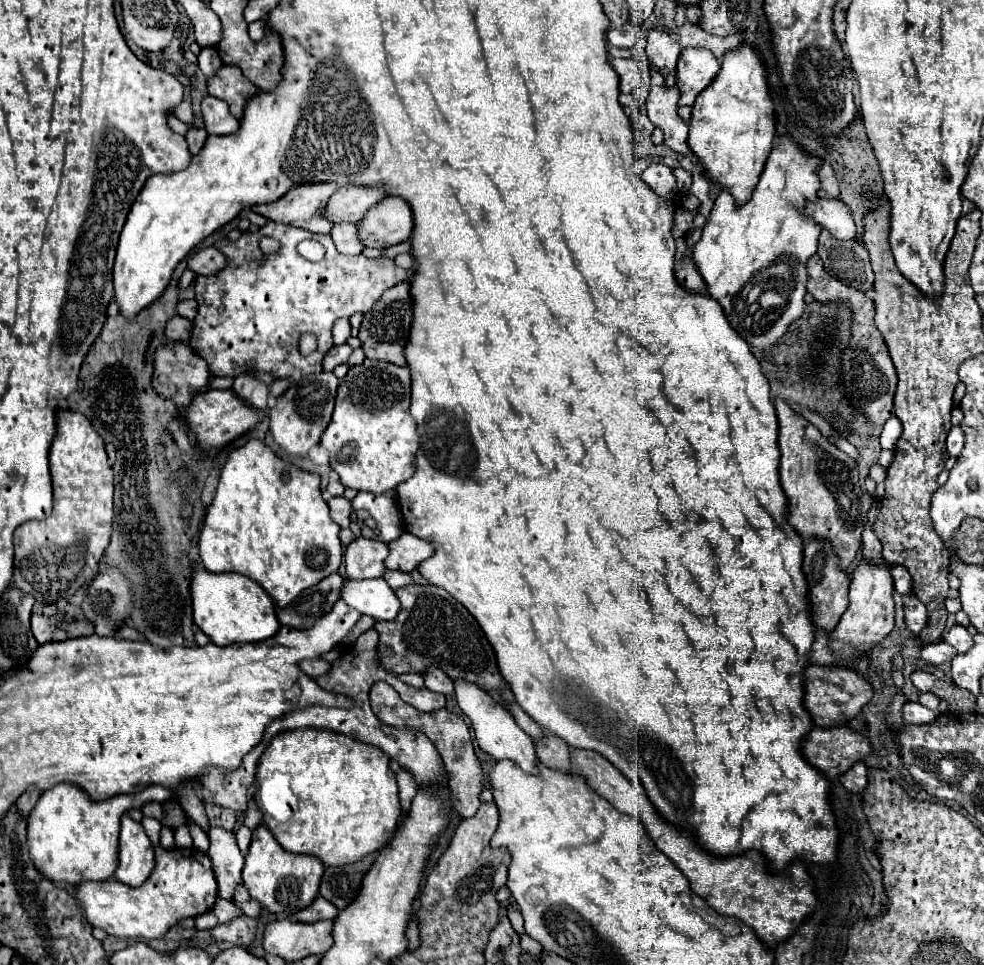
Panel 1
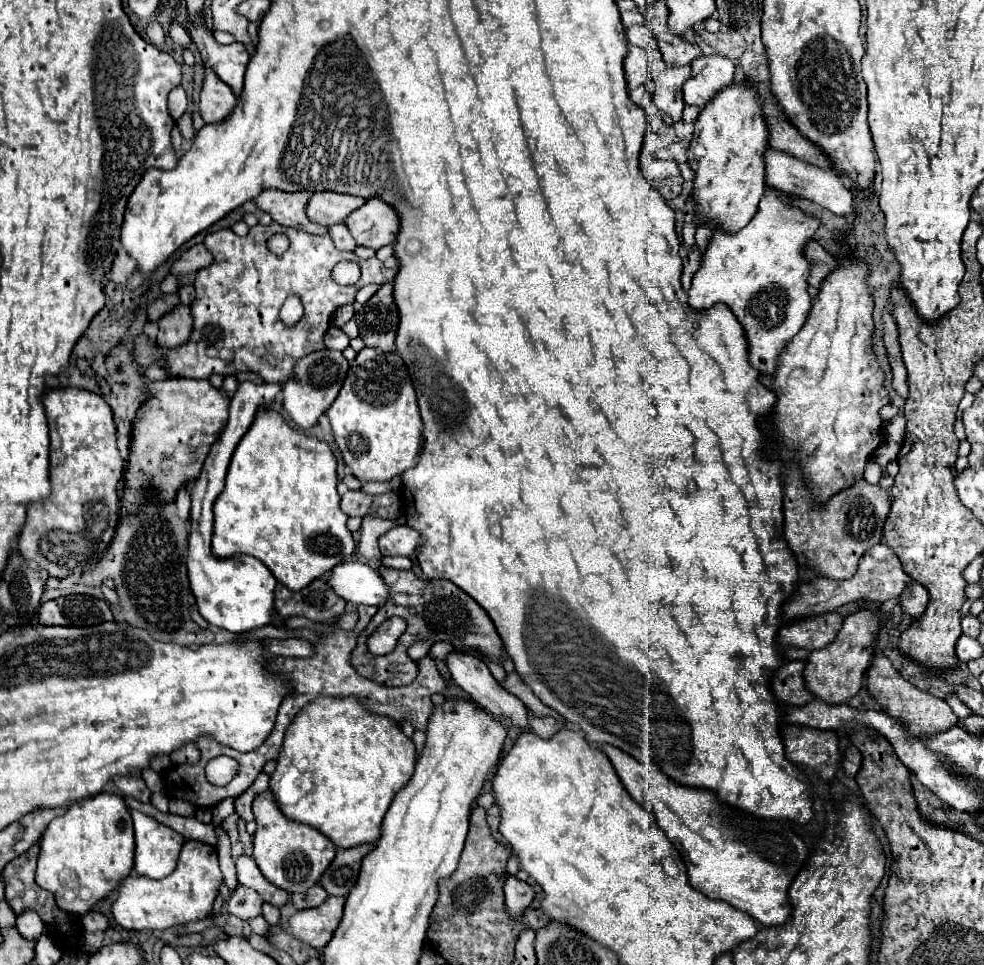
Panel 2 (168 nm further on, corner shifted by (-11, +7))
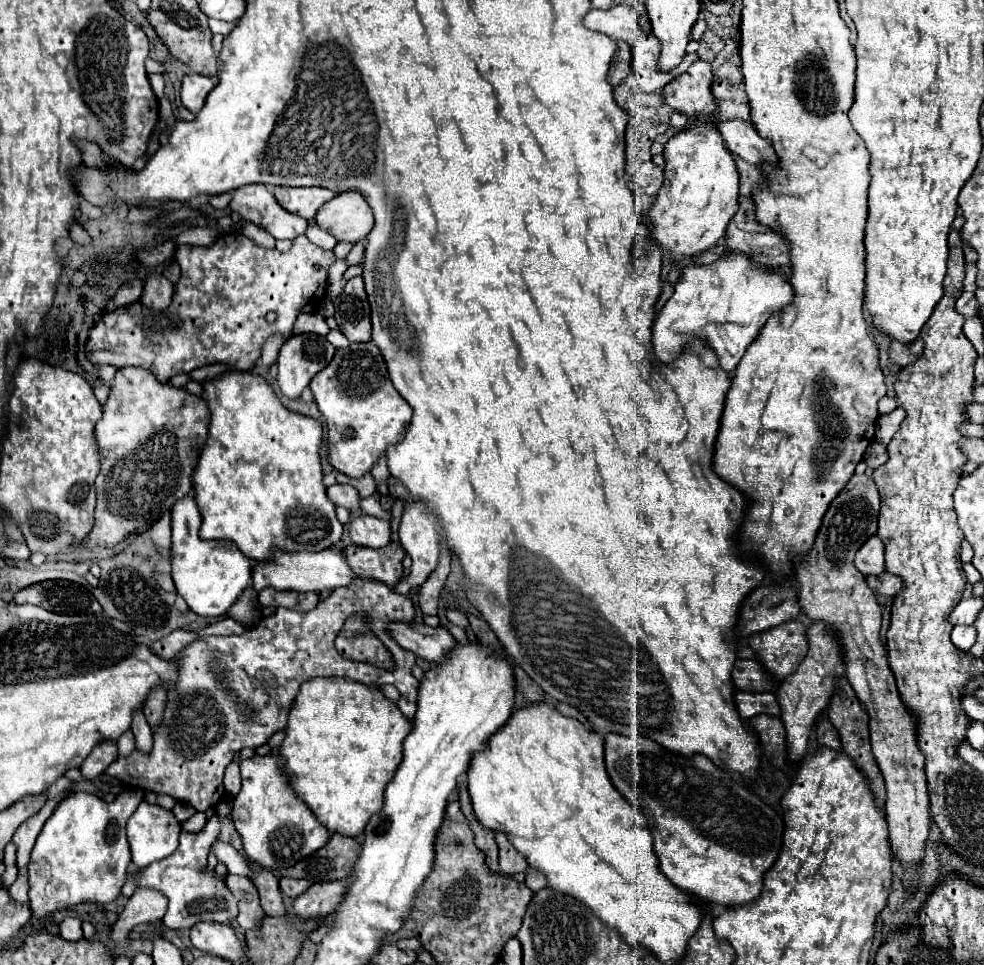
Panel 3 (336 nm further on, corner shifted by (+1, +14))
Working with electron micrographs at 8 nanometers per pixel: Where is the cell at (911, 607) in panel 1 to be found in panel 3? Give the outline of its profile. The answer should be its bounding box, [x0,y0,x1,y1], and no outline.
[867,573,905,597]

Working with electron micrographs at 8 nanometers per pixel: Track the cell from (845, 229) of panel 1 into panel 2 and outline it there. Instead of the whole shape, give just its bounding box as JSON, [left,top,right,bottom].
[763,148,855,216]

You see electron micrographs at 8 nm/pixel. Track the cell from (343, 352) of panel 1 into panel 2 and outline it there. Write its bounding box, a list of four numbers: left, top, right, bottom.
[325,326,349,350]

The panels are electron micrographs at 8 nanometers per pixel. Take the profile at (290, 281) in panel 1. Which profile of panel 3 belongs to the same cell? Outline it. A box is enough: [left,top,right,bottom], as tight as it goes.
[87,231,337,381]

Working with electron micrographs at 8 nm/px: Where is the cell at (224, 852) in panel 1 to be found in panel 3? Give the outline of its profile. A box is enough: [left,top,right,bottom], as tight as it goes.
[249,869,285,917]

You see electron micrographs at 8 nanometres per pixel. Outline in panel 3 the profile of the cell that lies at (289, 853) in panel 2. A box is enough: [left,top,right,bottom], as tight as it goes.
[233,755,329,873]

